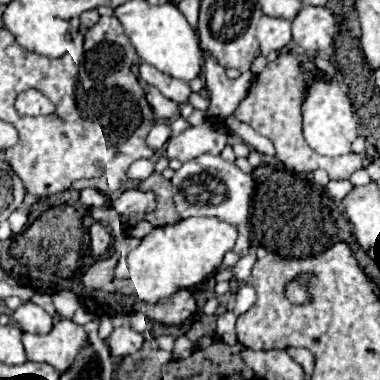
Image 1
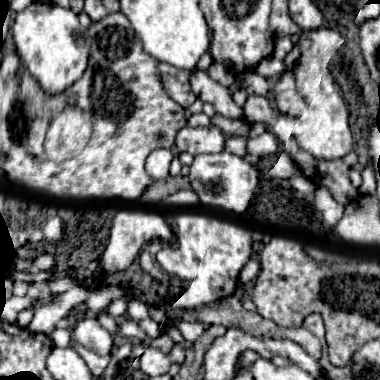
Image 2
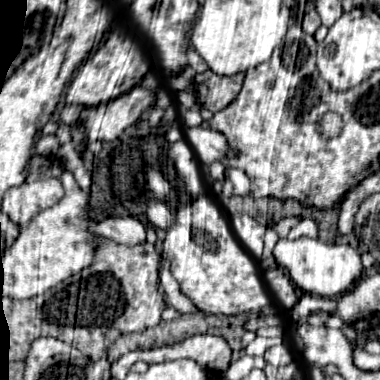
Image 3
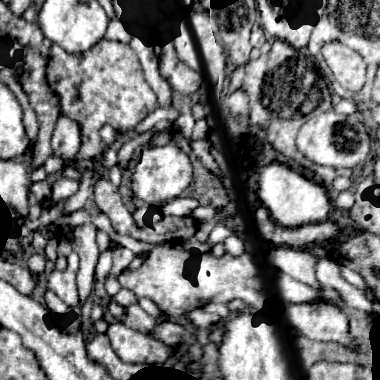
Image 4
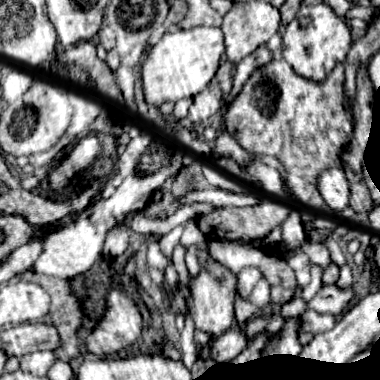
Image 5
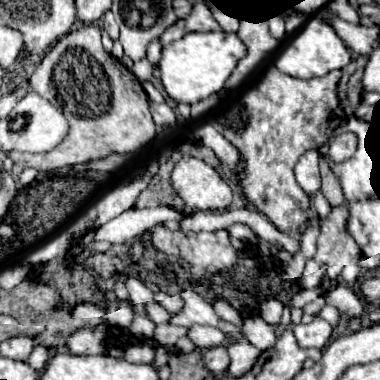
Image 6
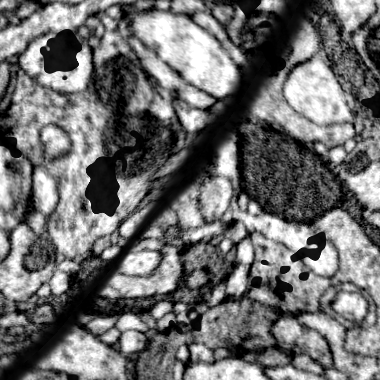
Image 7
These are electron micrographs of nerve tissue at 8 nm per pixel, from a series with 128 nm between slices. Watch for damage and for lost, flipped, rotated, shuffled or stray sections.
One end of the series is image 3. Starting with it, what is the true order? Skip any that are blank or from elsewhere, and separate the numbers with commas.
3, 2, 1, 7, 6, 5, 4

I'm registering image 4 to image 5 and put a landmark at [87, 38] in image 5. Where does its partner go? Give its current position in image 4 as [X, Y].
[277, 36]

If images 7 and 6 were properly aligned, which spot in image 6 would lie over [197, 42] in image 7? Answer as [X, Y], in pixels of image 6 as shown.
[204, 40]

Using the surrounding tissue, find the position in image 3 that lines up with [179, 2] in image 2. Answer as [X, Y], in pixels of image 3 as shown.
[231, 12]

